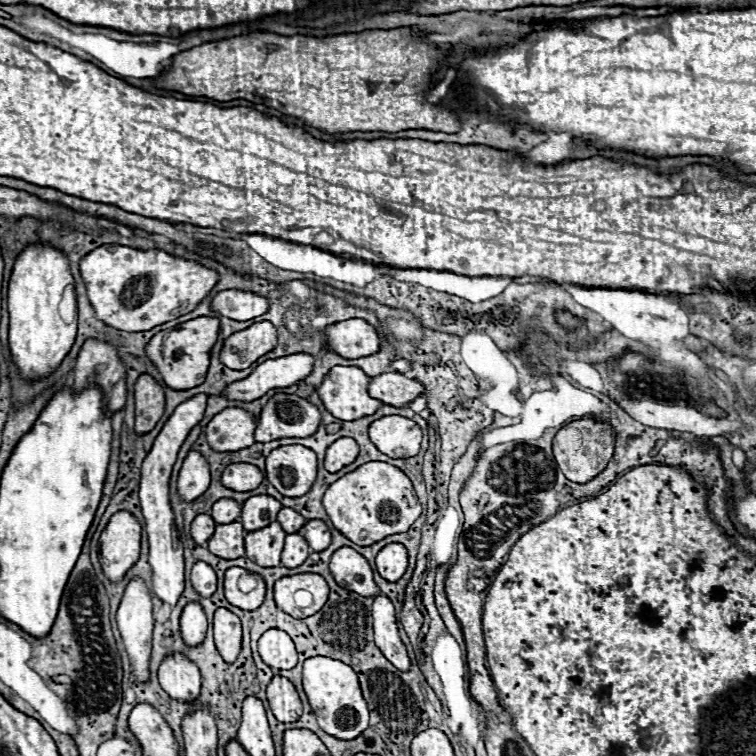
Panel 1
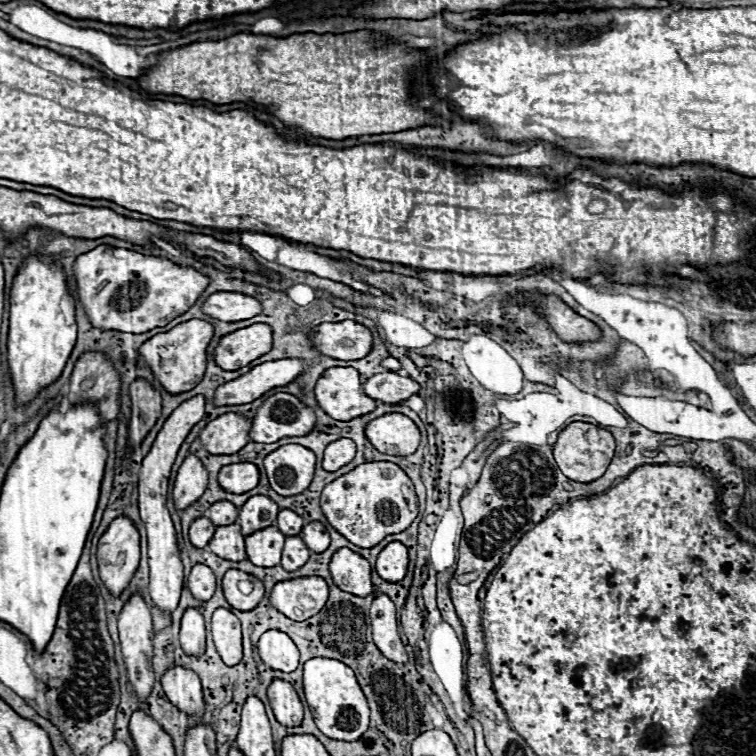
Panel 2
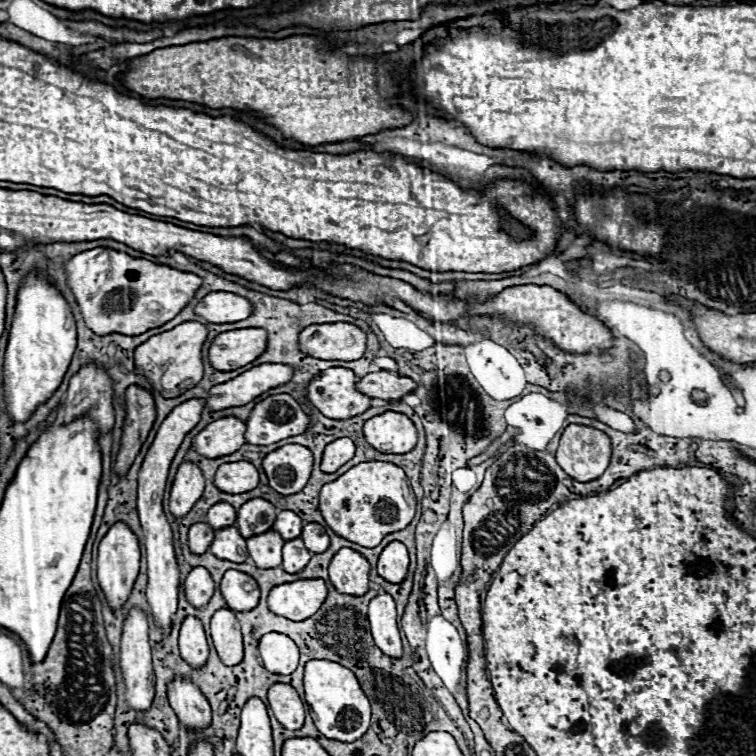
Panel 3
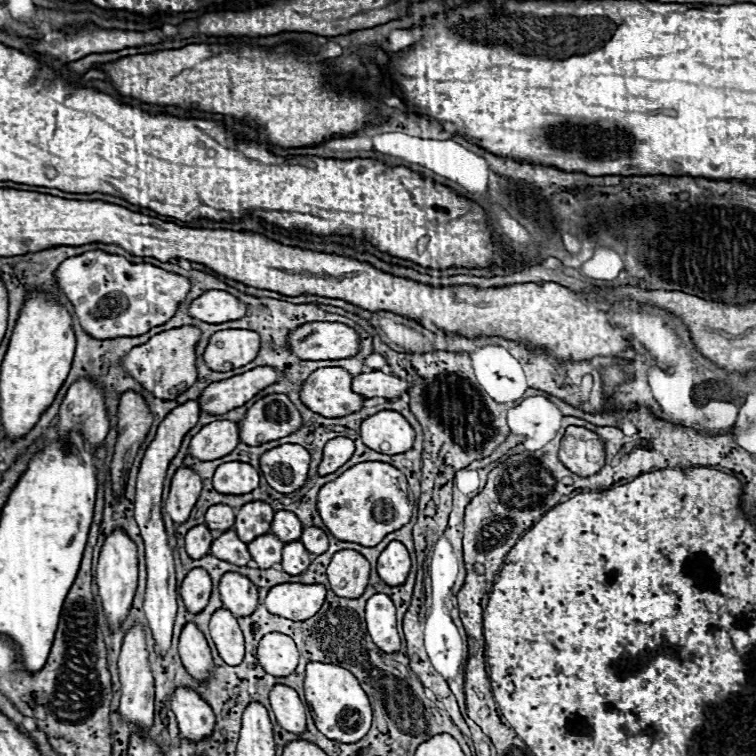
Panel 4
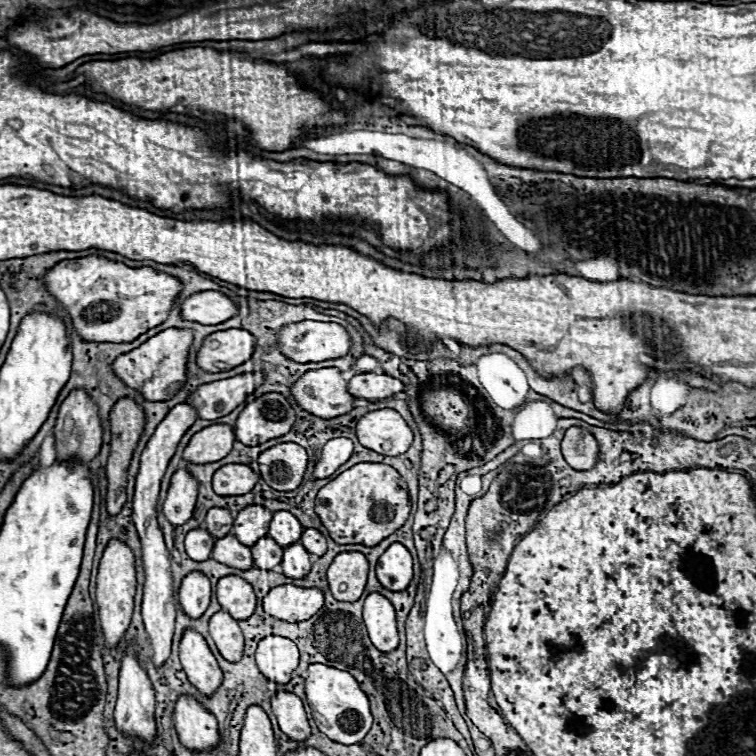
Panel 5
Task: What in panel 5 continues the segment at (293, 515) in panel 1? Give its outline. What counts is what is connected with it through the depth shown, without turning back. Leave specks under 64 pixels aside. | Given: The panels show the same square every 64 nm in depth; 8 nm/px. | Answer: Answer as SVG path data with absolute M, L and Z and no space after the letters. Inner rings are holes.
M284 510L274 512L272 522L270 522L268 536L272 540L276 540L282 548L288 548L288 546L296 544L300 540L302 532L304 532L304 528L296 520L296 516L292 516L290 512L284 512Z

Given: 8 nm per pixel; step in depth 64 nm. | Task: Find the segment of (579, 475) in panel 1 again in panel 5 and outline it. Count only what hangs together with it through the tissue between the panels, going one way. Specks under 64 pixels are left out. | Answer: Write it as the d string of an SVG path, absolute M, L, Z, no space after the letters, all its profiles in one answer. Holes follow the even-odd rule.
M568 428L562 440L562 454L574 470L590 470L598 460L598 442L584 428Z

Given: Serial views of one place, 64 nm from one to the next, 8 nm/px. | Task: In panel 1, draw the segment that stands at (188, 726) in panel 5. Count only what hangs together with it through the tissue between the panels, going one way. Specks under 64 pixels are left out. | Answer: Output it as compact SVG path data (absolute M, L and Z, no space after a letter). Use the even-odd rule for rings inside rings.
M172 654L162 662L158 680L172 700L192 704L200 696L200 670L182 654Z

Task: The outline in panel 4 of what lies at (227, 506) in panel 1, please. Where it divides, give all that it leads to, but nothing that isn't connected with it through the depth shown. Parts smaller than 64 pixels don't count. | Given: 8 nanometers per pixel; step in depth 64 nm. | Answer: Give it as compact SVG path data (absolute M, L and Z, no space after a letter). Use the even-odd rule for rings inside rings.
M216 504L206 512L206 526L214 532L226 532L234 526L234 510L224 504Z

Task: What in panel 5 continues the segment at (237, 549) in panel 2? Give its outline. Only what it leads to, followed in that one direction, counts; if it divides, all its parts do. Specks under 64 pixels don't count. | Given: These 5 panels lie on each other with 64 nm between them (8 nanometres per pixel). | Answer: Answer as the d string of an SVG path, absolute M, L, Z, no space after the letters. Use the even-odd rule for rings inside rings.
M228 534L220 540L216 540L214 550L212 550L212 558L220 564L226 564L230 568L238 568L238 570L248 570L252 568L252 554L248 546L242 546L236 536Z

